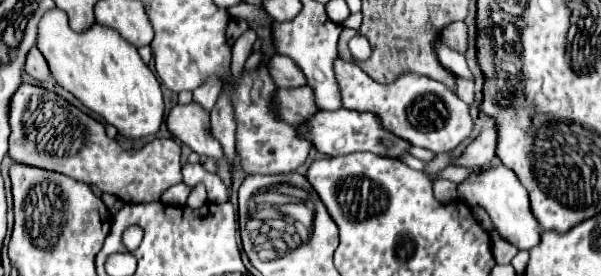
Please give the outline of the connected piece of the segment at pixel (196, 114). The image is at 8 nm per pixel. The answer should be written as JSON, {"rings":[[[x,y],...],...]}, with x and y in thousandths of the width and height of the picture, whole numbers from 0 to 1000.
{"rings":[[[329,373],[293,380],[276,417],[280,475],[313,525],[329,562],[343,569],[373,569],[369,525],[356,504],[349,475],[349,402],[333,388]]]}

